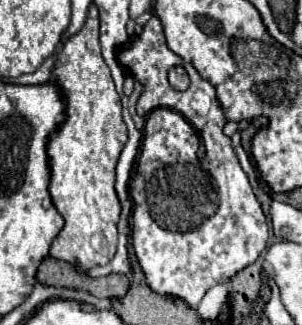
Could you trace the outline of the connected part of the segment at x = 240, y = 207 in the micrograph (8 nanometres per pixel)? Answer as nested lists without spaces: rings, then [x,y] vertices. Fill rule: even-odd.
[[[151,17],[143,27],[143,33],[133,43],[119,49],[117,59],[143,85],[137,113],[145,117],[155,109],[145,121],[141,153],[137,157],[137,167],[151,169],[153,175],[145,185],[145,177],[141,177],[141,169],[137,169],[129,183],[129,195],[135,203],[131,245],[151,291],[183,299],[189,307],[197,307],[207,289],[229,281],[229,277],[255,263],[255,259],[265,251],[269,239],[267,221],[249,179],[237,161],[231,139],[223,135],[223,125],[227,121],[217,103],[213,85],[201,79],[191,63],[185,63],[167,47],[161,21]],[[175,65],[189,71],[191,85],[187,91],[175,91],[167,81],[167,71]],[[197,93],[205,95],[203,109],[195,105]],[[185,119],[193,123],[205,145],[205,157],[201,163],[197,157],[199,137]],[[213,181],[217,187],[217,199],[213,199],[213,203],[197,201],[197,193],[213,191]]]

